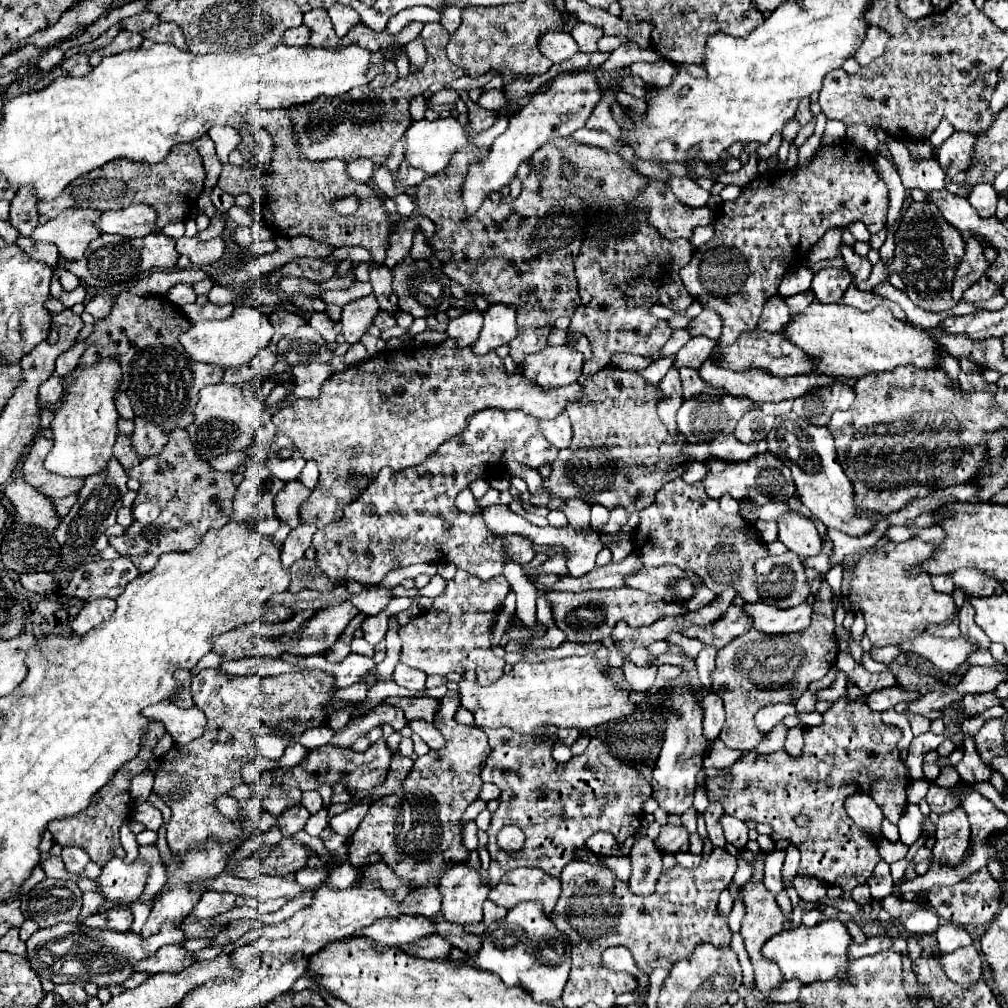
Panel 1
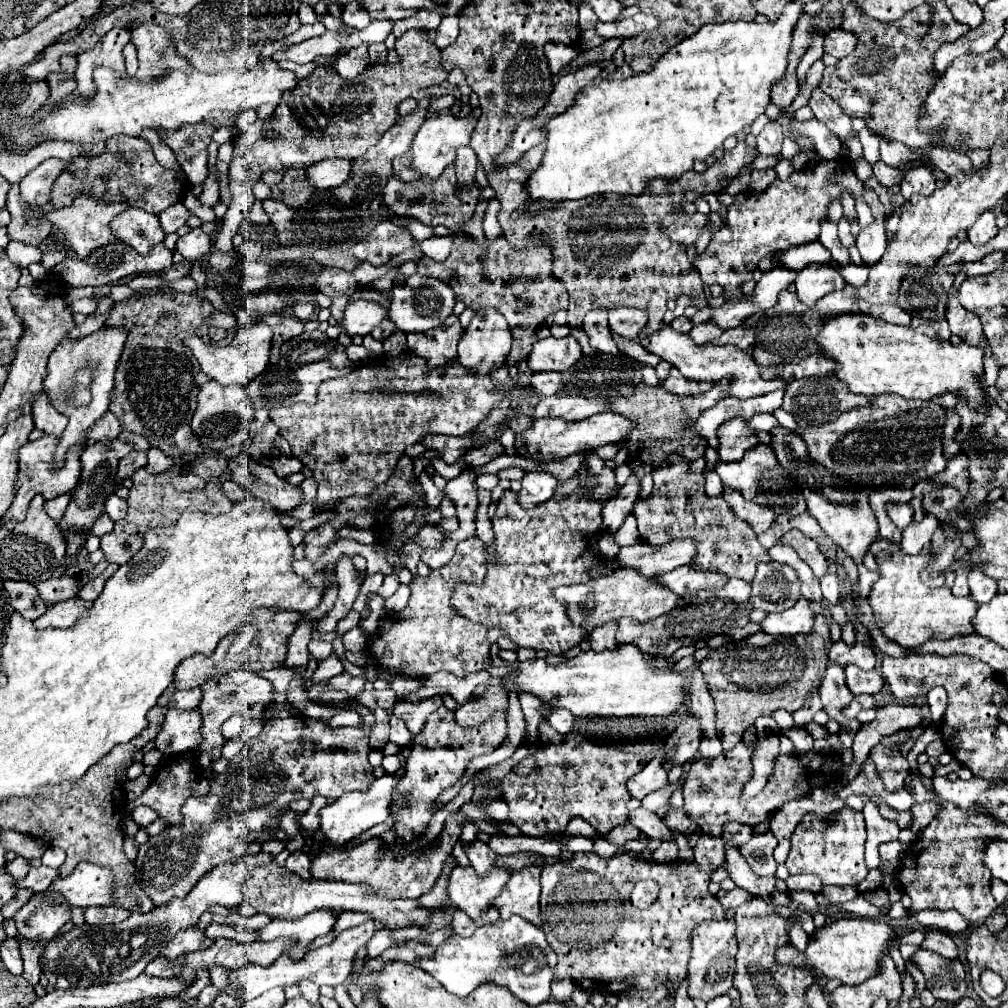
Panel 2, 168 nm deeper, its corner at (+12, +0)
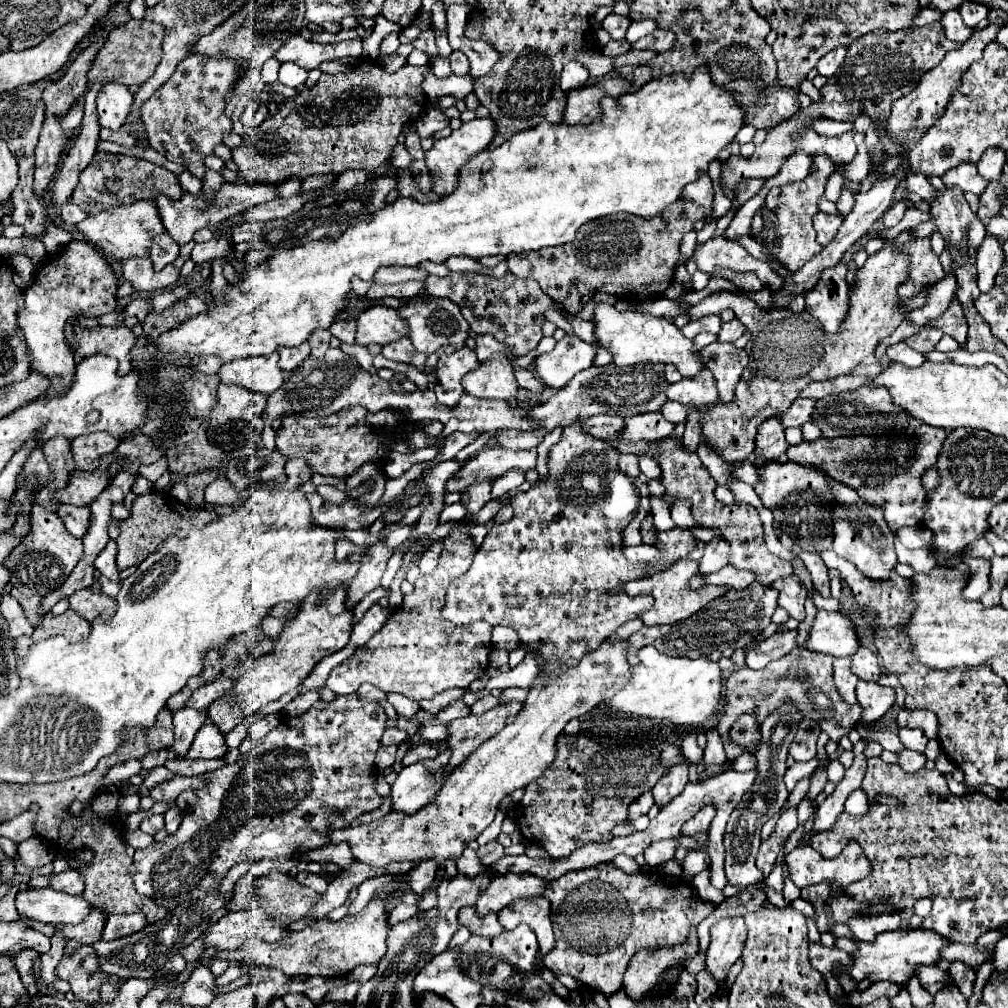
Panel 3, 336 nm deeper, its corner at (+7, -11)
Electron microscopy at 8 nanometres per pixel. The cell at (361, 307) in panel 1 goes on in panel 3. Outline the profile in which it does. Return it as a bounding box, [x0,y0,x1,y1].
[357,306,407,344]

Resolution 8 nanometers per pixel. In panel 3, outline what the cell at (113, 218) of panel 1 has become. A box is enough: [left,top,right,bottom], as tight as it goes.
[149,232,179,270]

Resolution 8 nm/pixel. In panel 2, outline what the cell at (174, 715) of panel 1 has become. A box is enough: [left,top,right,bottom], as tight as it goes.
[154,709,200,755]

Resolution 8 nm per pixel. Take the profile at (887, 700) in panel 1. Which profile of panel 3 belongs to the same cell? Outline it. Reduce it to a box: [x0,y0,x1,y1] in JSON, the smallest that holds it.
[715,648,861,762]

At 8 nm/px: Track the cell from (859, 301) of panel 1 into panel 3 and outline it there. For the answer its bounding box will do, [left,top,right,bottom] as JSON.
[887,340,925,368]

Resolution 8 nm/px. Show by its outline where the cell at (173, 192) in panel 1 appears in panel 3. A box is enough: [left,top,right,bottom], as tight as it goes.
[71,152,183,214]

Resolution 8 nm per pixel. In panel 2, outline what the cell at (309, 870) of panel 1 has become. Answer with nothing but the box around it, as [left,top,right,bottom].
[286,851,310,877]

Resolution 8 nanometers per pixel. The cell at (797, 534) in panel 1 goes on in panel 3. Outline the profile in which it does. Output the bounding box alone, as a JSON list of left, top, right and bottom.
[799,550,831,598]

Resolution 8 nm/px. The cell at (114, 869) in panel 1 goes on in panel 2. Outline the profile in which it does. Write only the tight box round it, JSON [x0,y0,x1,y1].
[48,863,114,907]

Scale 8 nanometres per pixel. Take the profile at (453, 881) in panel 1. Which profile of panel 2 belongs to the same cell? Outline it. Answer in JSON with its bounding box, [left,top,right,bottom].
[448,867,510,919]

